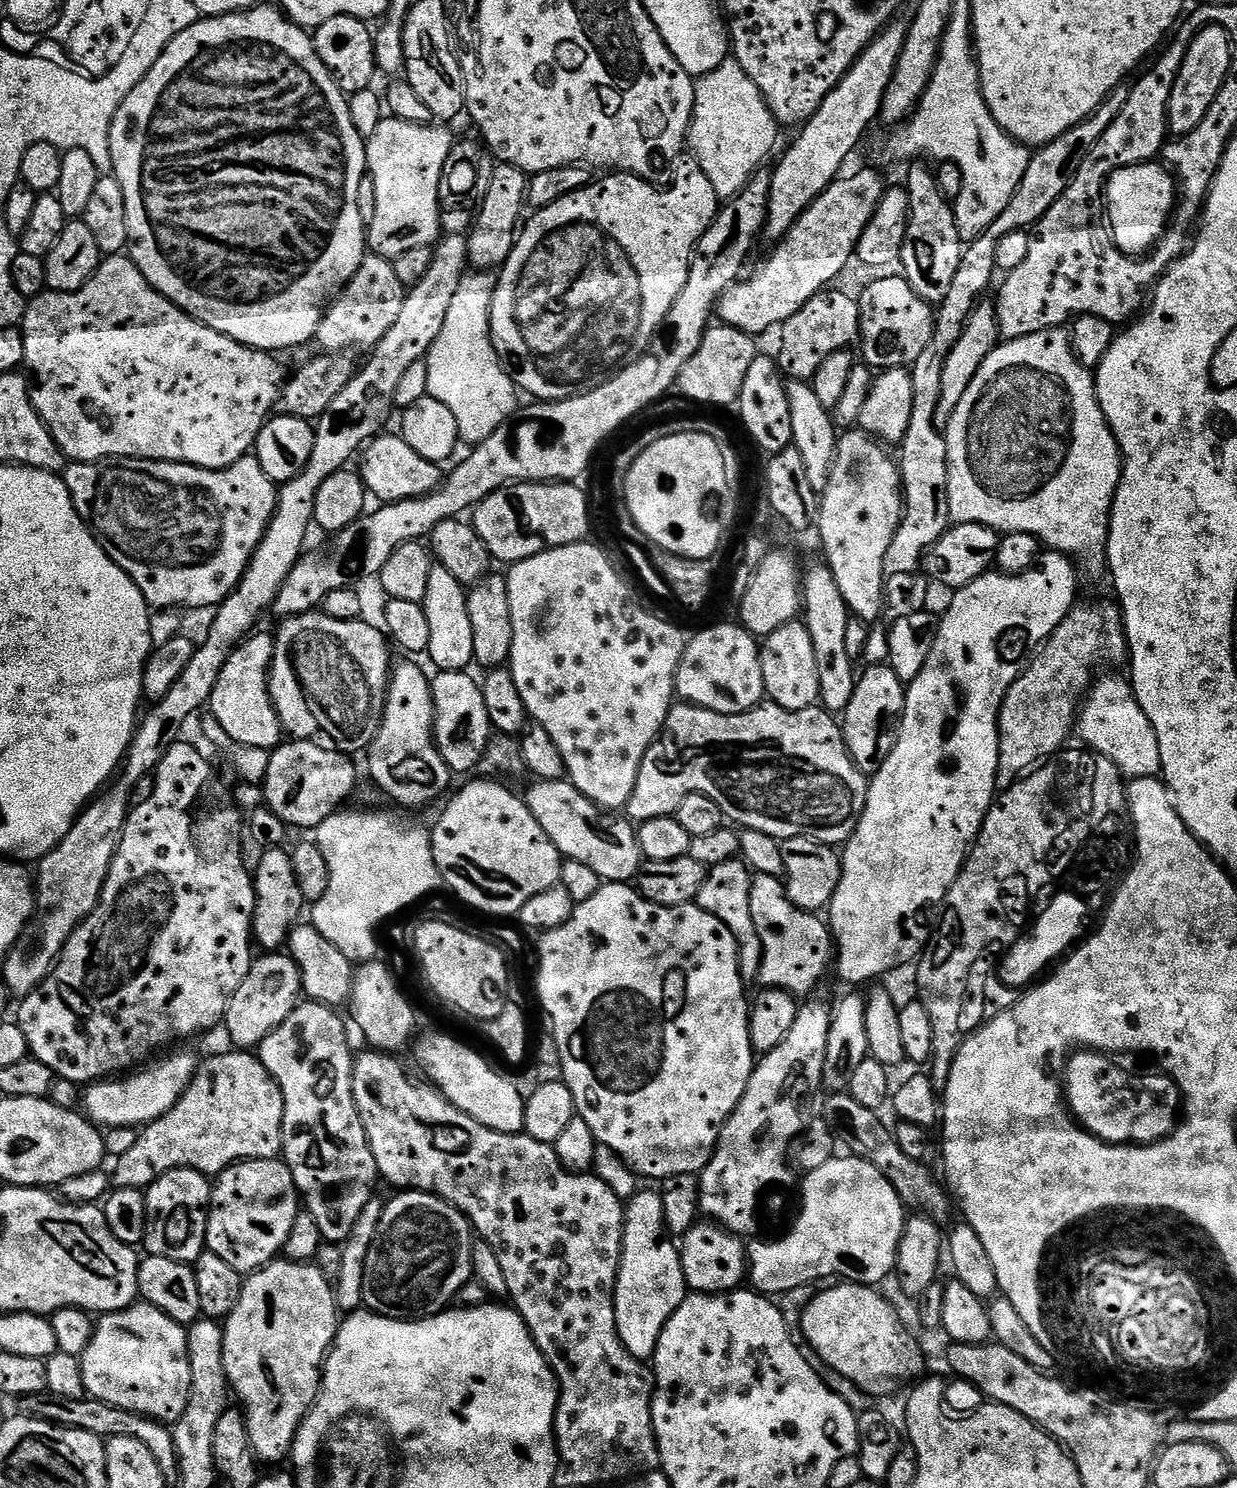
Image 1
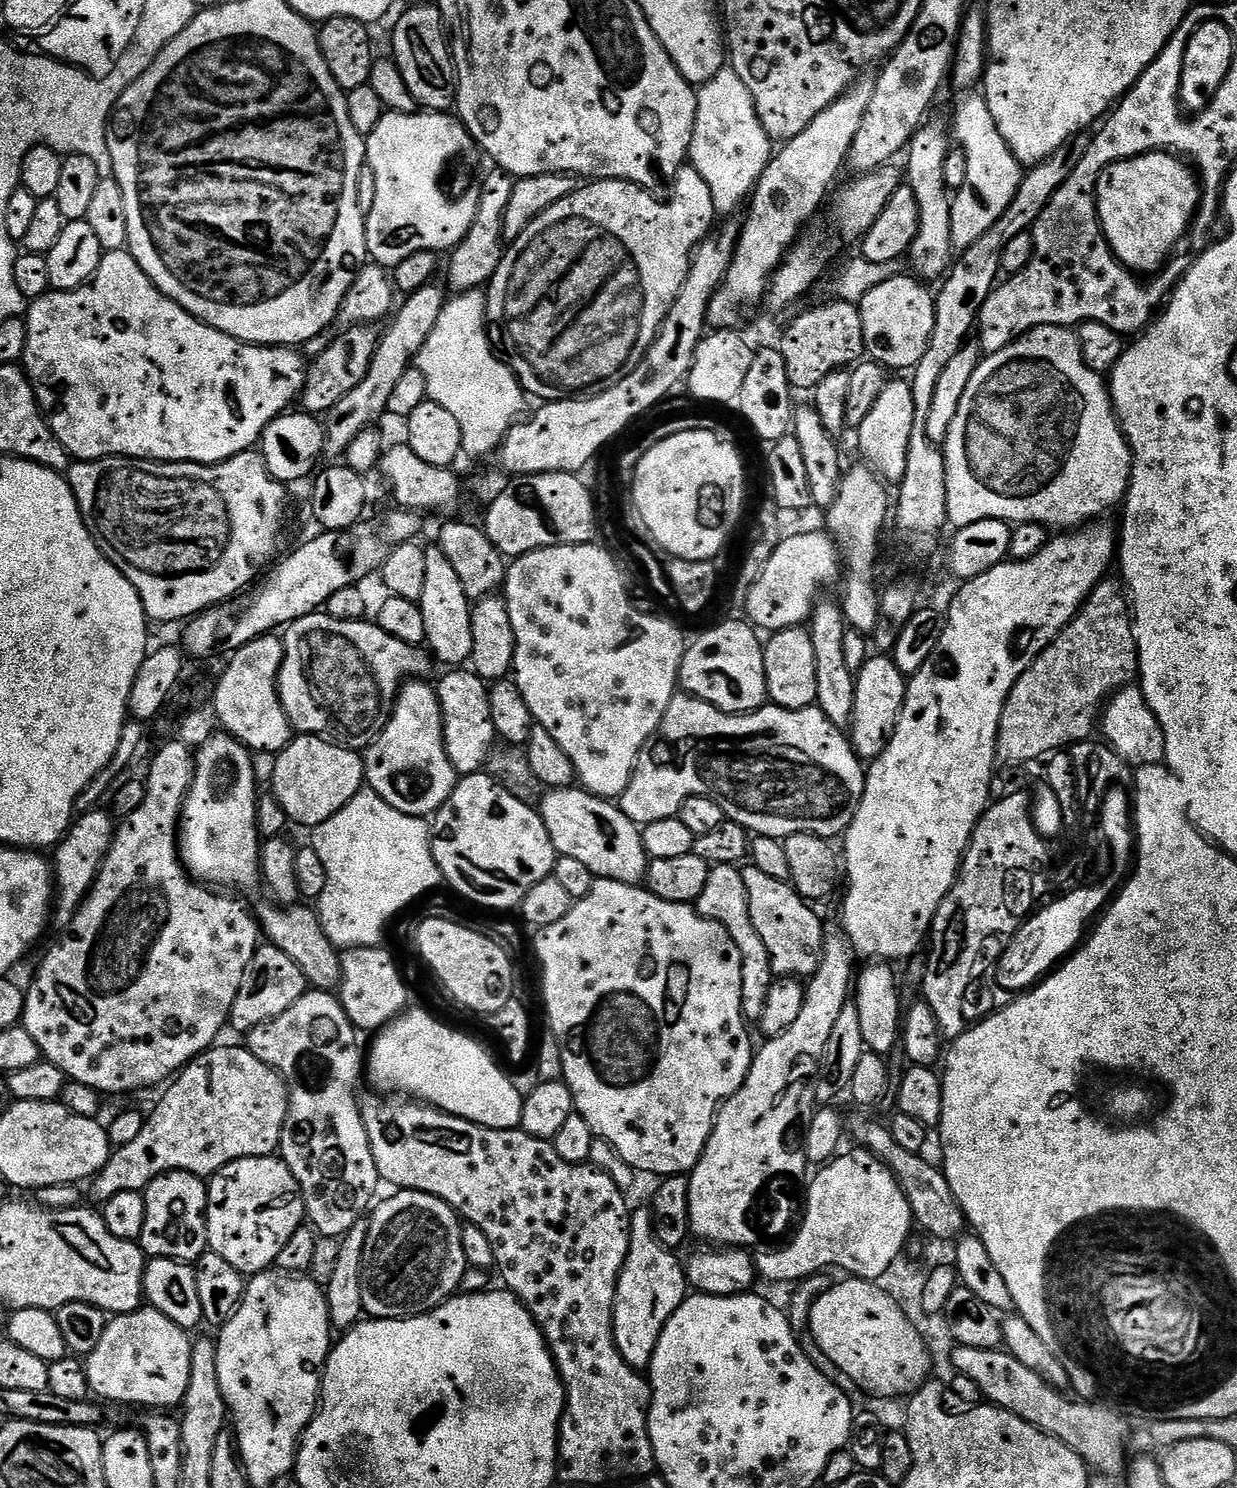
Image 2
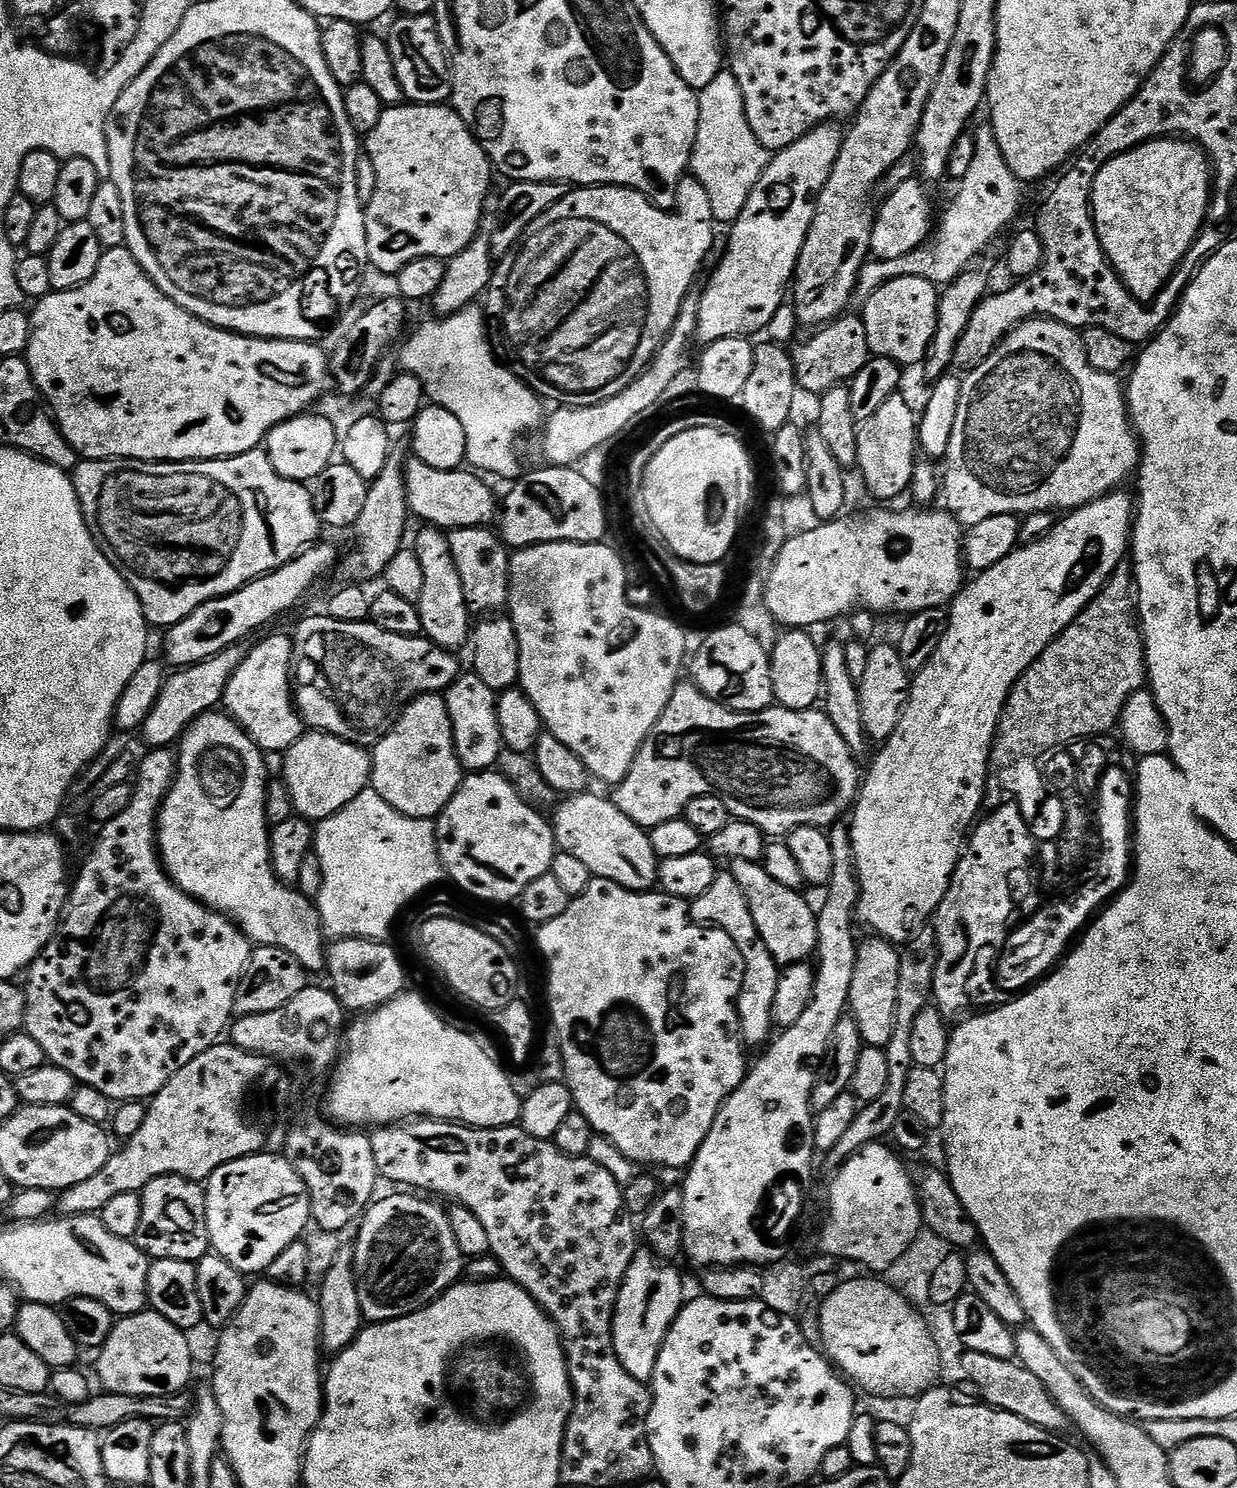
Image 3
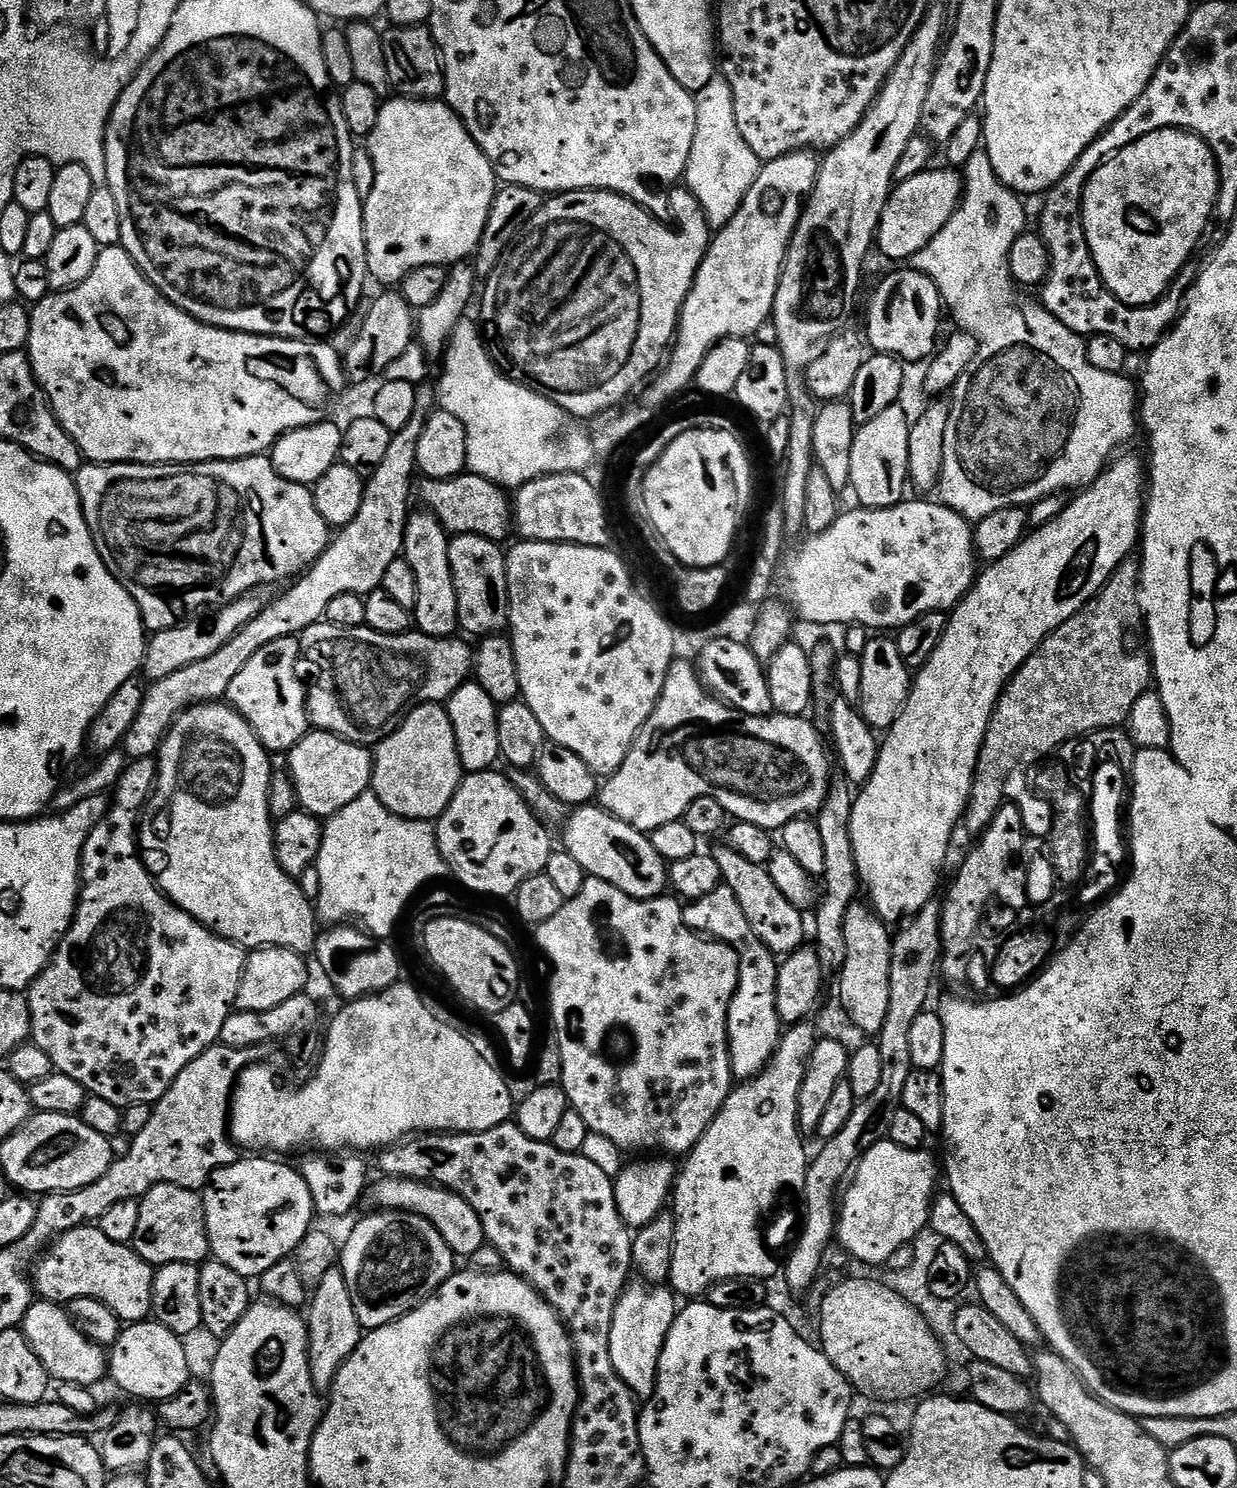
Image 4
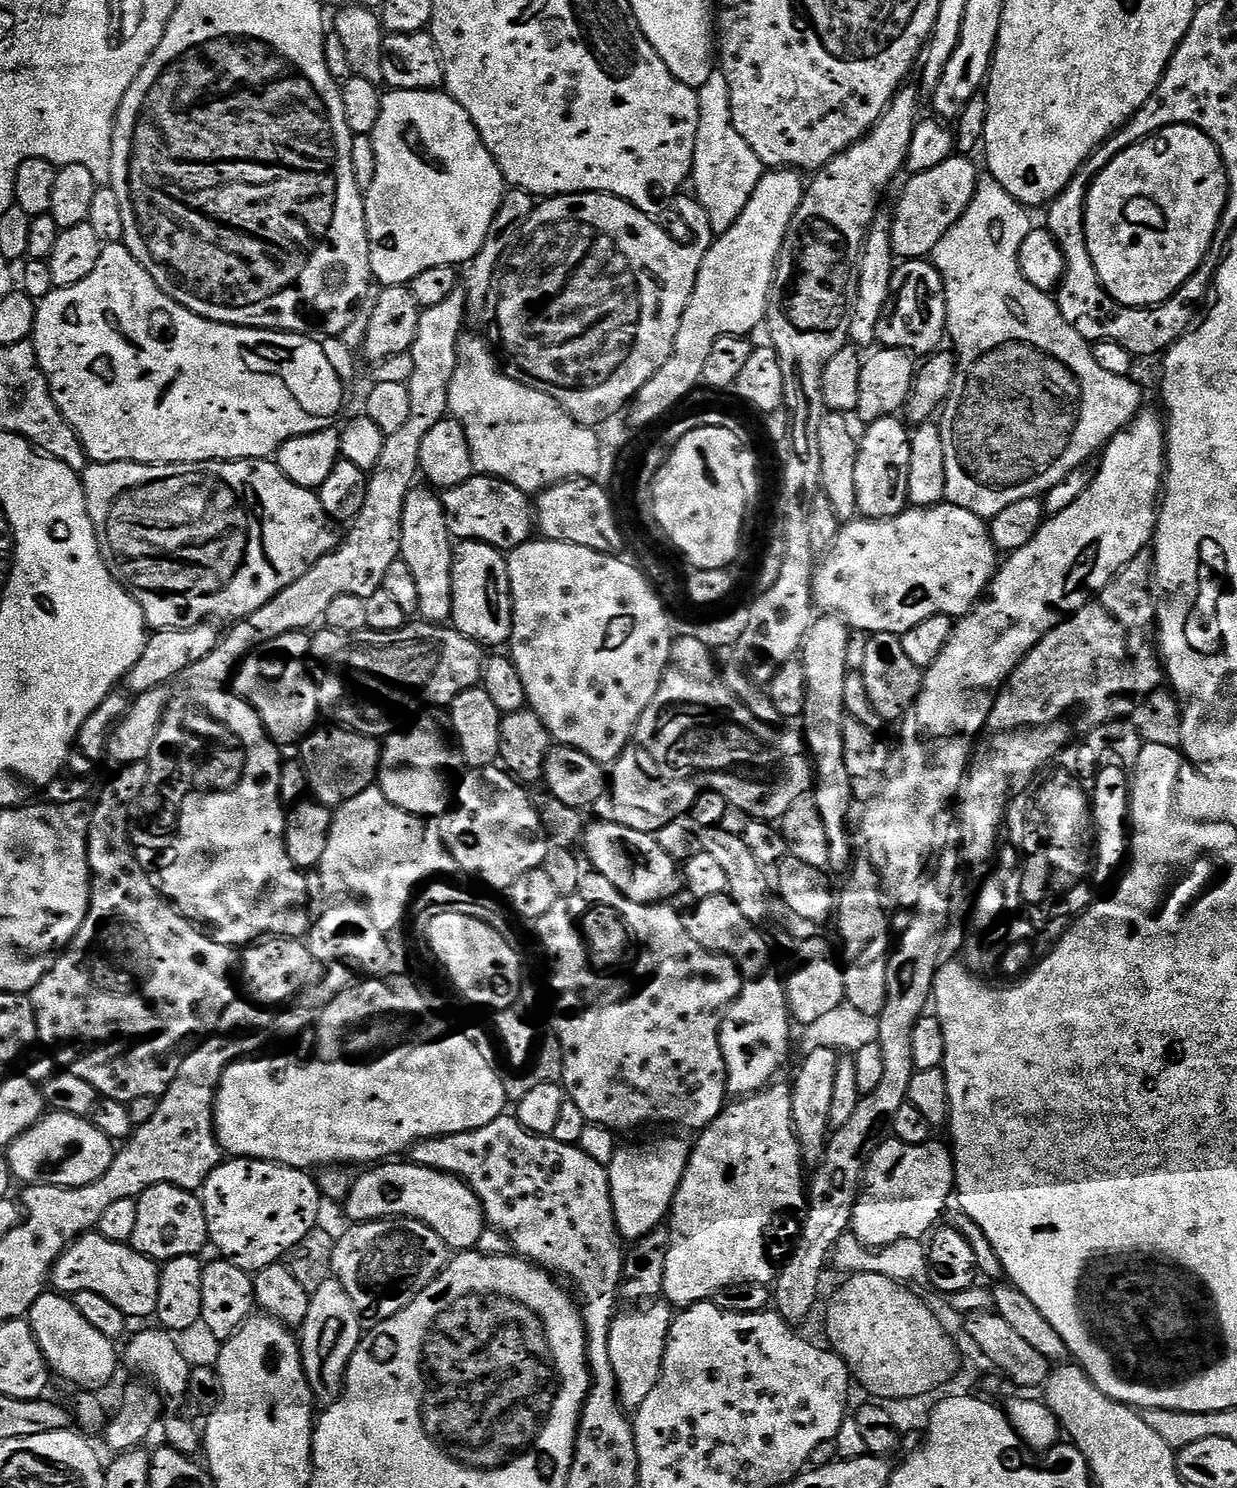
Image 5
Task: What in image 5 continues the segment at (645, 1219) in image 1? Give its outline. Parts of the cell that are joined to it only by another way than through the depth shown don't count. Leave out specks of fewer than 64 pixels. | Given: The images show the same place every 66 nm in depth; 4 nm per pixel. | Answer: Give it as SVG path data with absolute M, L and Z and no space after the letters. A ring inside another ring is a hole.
M667 1303L653 1304L656 1304L653 1308L644 1308L641 1312L617 1315L610 1330L610 1366L614 1366L620 1401L629 1410L640 1408L642 1402L650 1398L650 1390L658 1386L662 1374L664 1351L672 1329L674 1312Z

